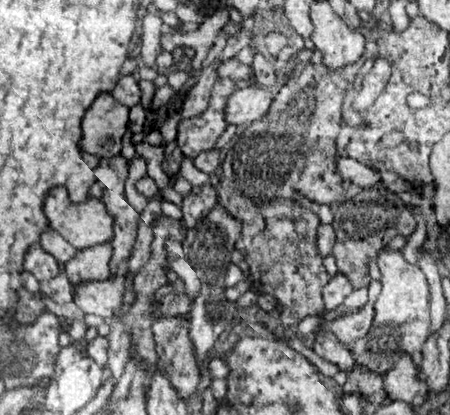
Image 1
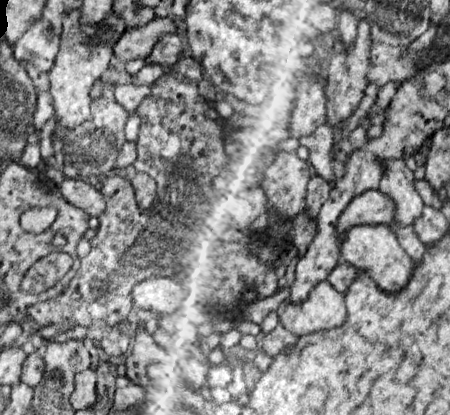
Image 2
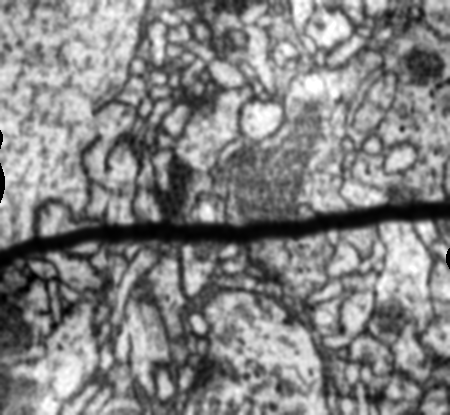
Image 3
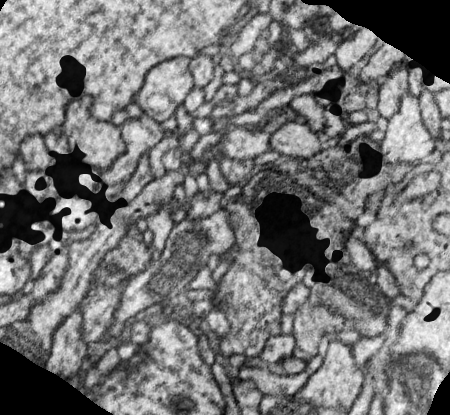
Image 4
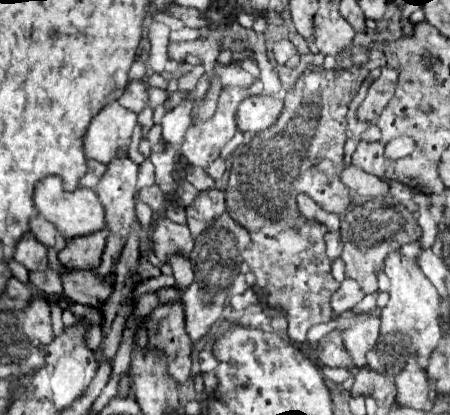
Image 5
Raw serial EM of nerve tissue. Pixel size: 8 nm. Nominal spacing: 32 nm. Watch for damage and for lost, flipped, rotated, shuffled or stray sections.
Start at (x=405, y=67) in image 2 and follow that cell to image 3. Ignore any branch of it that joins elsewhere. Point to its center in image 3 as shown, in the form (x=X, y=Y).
(x=120, y=376)

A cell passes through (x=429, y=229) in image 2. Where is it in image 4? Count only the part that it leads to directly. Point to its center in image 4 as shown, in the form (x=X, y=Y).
(x=36, y=158)

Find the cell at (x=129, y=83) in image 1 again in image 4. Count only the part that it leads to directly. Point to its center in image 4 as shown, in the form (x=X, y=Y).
(x=201, y=67)

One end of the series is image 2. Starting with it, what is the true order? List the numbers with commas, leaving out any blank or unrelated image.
2, 3, 5, 1, 4

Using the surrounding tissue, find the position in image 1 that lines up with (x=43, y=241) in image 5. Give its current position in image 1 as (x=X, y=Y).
(x=51, y=249)

